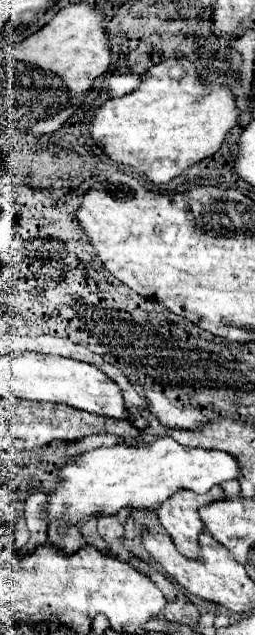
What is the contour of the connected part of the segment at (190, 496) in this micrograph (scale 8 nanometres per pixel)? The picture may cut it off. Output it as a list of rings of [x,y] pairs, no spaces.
[[[220,485],[212,487],[208,493],[198,495],[194,491],[178,491],[166,503],[158,507],[158,519],[162,527],[172,537],[176,549],[186,555],[200,559],[200,547],[198,547],[198,535],[204,531],[204,523],[198,515],[198,509],[214,503],[218,499],[226,499],[226,493]]]

